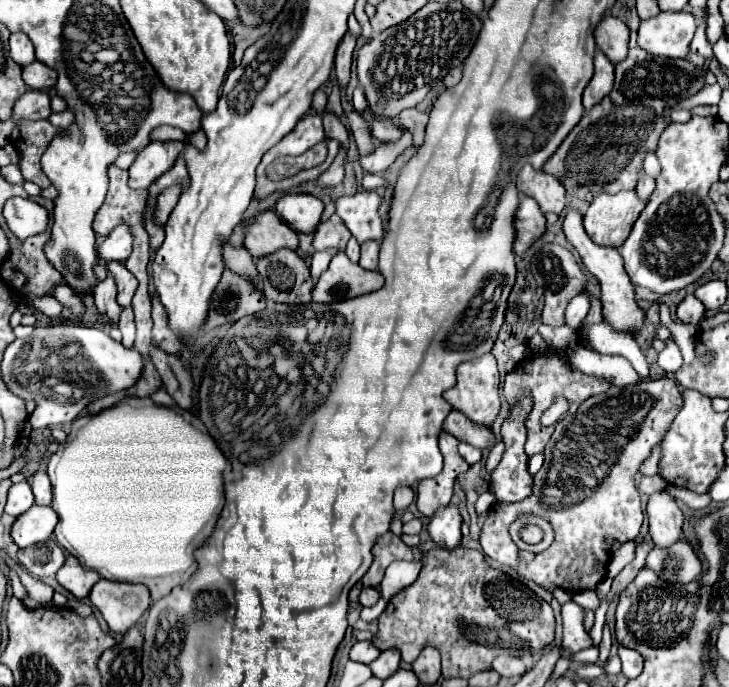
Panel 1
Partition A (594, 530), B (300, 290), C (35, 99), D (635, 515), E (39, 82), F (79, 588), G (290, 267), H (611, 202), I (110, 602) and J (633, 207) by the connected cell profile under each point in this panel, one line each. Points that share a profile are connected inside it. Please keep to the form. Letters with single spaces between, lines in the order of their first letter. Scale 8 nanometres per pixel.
A D
B G
C
E
F
H J
I

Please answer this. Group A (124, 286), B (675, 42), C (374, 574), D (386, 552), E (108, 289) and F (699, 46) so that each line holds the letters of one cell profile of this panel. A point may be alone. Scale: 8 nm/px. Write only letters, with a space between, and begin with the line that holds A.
A
B
C D
E
F

